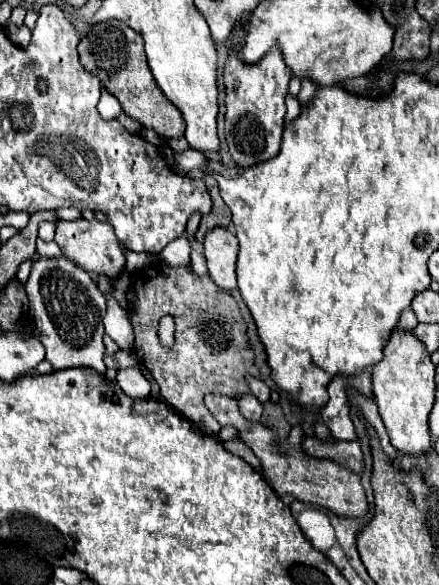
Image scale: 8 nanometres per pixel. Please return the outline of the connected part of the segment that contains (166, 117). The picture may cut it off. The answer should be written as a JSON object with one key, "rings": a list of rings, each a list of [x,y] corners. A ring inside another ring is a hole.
{"rings":[[[115,19],[97,23],[83,35],[79,43],[79,57],[85,69],[101,79],[103,89],[119,99],[123,111],[129,117],[139,121],[143,127],[157,131],[165,139],[183,137],[185,123],[181,111],[171,101],[165,101],[165,95],[157,89],[157,83],[153,81],[153,75],[149,73],[149,65],[145,61],[141,35],[137,31]]]}

